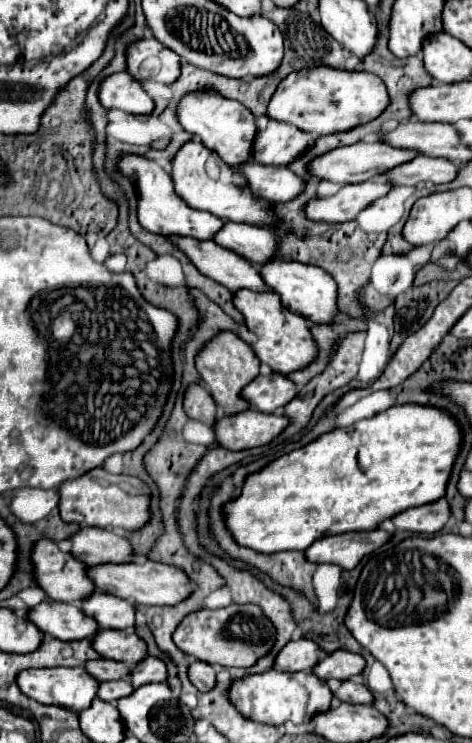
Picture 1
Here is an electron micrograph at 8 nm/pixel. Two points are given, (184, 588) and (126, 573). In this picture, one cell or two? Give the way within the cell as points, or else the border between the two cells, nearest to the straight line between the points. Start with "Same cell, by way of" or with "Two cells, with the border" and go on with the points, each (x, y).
Same cell, by way of (155, 581)

